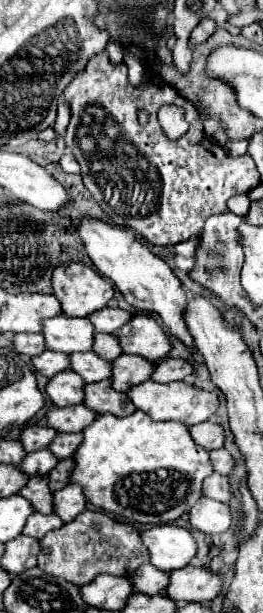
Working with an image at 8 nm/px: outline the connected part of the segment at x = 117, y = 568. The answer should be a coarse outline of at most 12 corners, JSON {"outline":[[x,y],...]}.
{"outline":[[83,511],[41,539],[39,569],[75,585],[127,577],[141,531]]}

